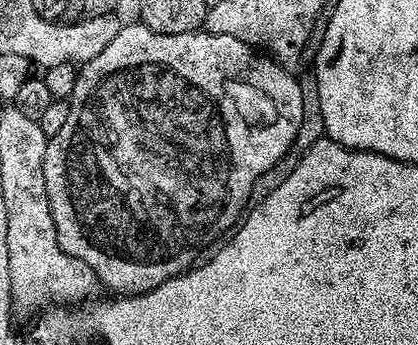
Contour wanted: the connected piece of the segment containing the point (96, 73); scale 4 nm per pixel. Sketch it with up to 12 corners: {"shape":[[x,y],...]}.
{"shape":[[126,23],[45,146],[59,246],[182,275],[303,122],[245,41]]}

